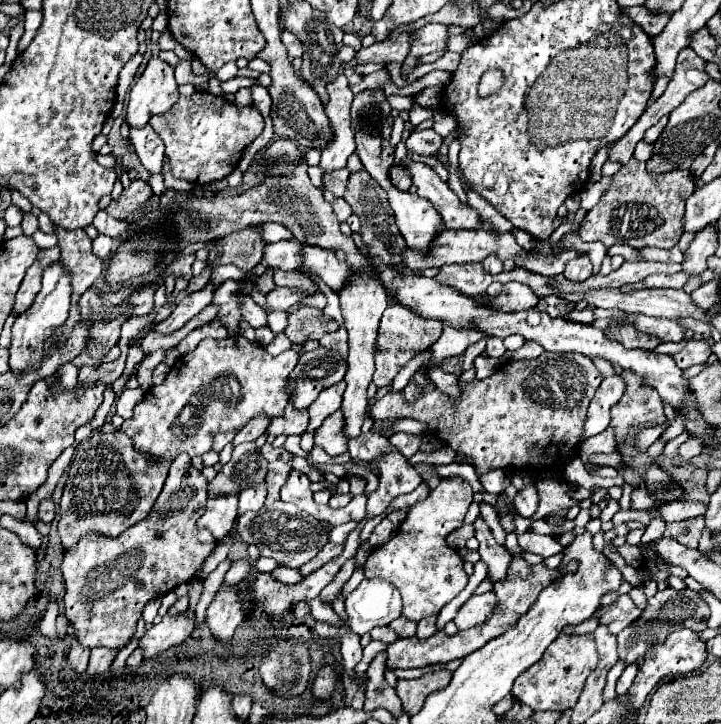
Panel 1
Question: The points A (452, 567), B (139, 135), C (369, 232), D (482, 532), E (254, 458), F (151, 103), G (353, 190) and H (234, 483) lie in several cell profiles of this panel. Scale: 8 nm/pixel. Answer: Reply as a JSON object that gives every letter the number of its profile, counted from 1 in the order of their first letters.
{"A":1,"B":2,"C":3,"D":4,"E":5,"F":6,"G":3,"H":5}

